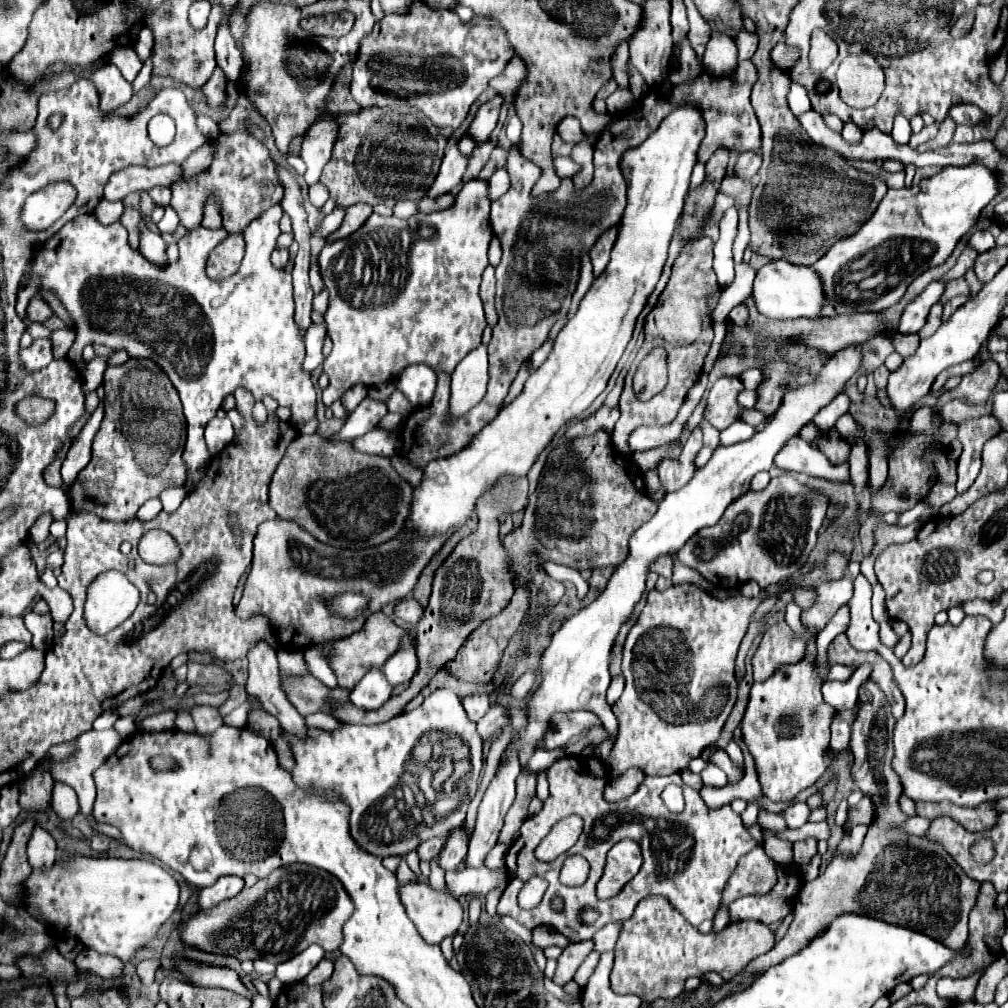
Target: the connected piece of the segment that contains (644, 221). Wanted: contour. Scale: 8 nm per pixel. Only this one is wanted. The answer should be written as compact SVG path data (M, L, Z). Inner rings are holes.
M684 106L668 114L658 130L640 146L628 148L622 154L620 170L628 184L628 206L620 222L610 264L594 280L578 312L558 332L548 360L530 372L524 390L472 438L472 444L452 456L436 458L426 466L410 504L408 520L412 520L414 526L406 524L398 536L430 540L464 526L476 514L478 498L490 492L498 478L526 476L556 432L582 414L594 398L604 392L608 378L632 338L636 318L662 274L668 246L688 194L704 128L706 124L698 108Z

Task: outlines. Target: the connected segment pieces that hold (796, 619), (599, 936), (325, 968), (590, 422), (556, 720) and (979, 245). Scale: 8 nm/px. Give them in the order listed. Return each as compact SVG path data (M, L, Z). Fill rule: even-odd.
M794 602L788 603L785 609L786 622L797 635L802 635L806 631L800 620L801 610L802 609Z
M612 922L612 924L606 924L602 930L598 930L594 934L594 950L596 952L606 952L606 950L612 950L620 938L620 932L622 932L622 922Z
M322 960L322 962L304 978L304 984L310 984L310 986L322 984L324 980L328 980L328 978L332 976L332 972L334 972L334 964L332 964L330 960Z
M602 406L596 414L592 414L590 418L586 420L580 420L580 422L574 422L568 426L566 430L566 438L582 438L582 436L594 436L596 432L604 430L608 434L608 438L612 438L612 432L614 432L614 424L618 420L620 412L618 408L606 408Z
M575 711L570 714L554 714L550 720L550 732L546 732L546 744L538 744L538 749L562 748L571 738L592 726L602 726L602 720L591 711Z
M978 229L971 236L967 245L978 253L982 253L994 248L996 242L989 230Z

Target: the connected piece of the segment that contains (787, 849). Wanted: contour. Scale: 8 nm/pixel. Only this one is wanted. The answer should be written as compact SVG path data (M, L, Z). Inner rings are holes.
M774 834L764 836L764 850L776 864L792 862L792 844L784 842L782 838L778 838Z

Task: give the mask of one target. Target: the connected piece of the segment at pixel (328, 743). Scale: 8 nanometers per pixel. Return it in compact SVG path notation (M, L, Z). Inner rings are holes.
M450 688L434 690L422 702L422 706L418 706L412 712L402 712L388 722L374 724L374 726L360 726L360 724L350 726L350 724L346 724L346 726L342 726L334 732L324 732L324 730L318 730L318 728L310 728L308 736L310 736L308 740L294 740L294 736L286 734L286 738L292 744L294 758L296 758L296 768L292 770L294 780L302 788L314 786L318 790L328 792L330 796L334 796L334 792L340 794L344 798L344 802L348 802L348 806L352 808L350 832L352 832L354 840L358 842L358 846L364 848L366 852L370 852L374 856L380 856L380 858L386 858L386 856L392 856L392 854L404 856L410 850L416 850L422 840L426 840L430 836L446 836L446 832L452 826L464 824L468 802L474 798L478 772L482 768L482 740L476 732L476 724L466 718L462 702L458 700L458 696ZM434 730L454 733L470 748L472 788L468 788L466 800L456 800L456 806L454 806L452 812L448 812L448 816L436 820L432 826L416 824L414 830L406 830L402 840L392 840L392 842L386 844L382 840L382 822L386 822L388 812L382 810L384 808L382 804L384 804L388 792L398 786L400 776L404 772L404 764L410 760L418 740L426 732L434 732Z

